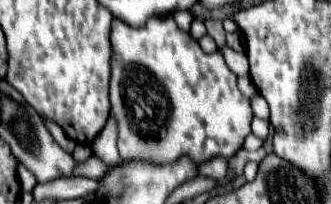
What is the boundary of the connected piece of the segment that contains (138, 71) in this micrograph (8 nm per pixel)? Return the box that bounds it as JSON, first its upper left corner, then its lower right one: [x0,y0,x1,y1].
[110,16,254,164]

